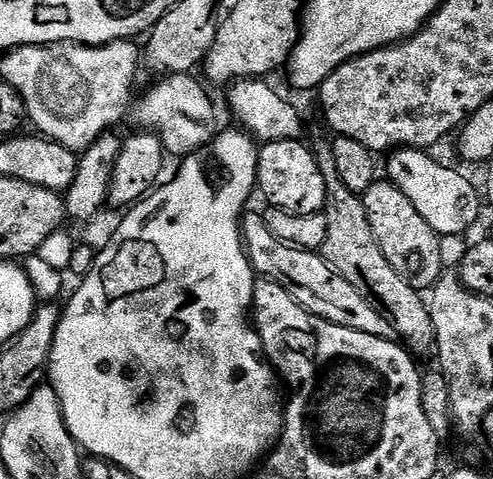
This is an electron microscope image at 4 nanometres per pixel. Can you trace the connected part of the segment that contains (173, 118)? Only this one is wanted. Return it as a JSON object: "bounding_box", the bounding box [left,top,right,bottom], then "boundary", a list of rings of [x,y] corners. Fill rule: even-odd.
{"bounding_box":[141,74,219,156],"boundary":[[[187,74],[162,77],[161,83],[141,102],[142,120],[161,139],[170,155],[184,156],[210,145],[219,130],[217,110],[208,92],[195,79]]]}

